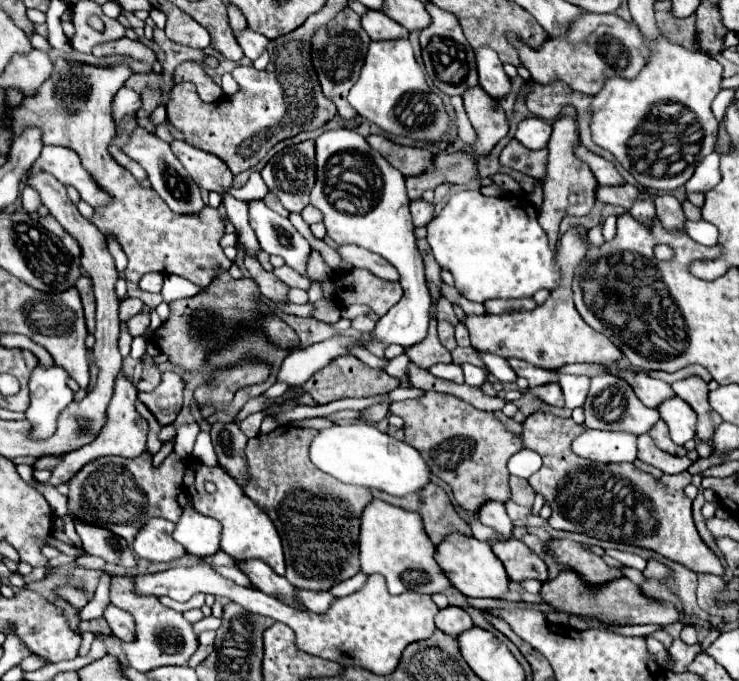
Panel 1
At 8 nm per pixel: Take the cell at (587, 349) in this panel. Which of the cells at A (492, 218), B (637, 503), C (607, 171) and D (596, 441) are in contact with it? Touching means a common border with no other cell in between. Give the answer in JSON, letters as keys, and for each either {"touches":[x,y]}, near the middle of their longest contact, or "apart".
{"A":{"touches":[559,270]},"B":"apart","C":"apart","D":"apart"}

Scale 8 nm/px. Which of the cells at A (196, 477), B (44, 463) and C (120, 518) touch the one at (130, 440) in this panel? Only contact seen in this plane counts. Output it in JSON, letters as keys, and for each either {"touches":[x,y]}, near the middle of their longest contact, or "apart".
{"A":"apart","B":{"touches":[58,464]},"C":{"touches":[102,457]}}

